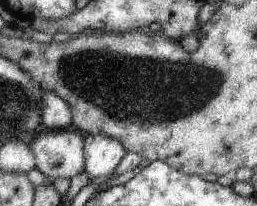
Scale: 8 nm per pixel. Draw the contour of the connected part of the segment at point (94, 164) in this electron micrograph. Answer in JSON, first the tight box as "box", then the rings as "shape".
{"box":[83,135,126,177],"shape":[[[87,135],[83,141],[84,172],[87,177],[110,177],[112,169],[126,153],[118,140],[106,135]]]}

